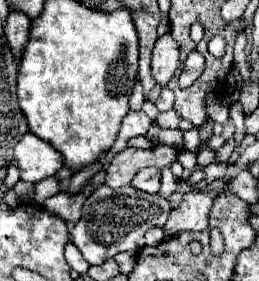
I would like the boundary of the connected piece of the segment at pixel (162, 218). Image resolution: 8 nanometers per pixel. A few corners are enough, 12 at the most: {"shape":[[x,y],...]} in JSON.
{"shape":[[100,185],[72,243],[90,265],[144,247],[170,201],[132,185]]}

